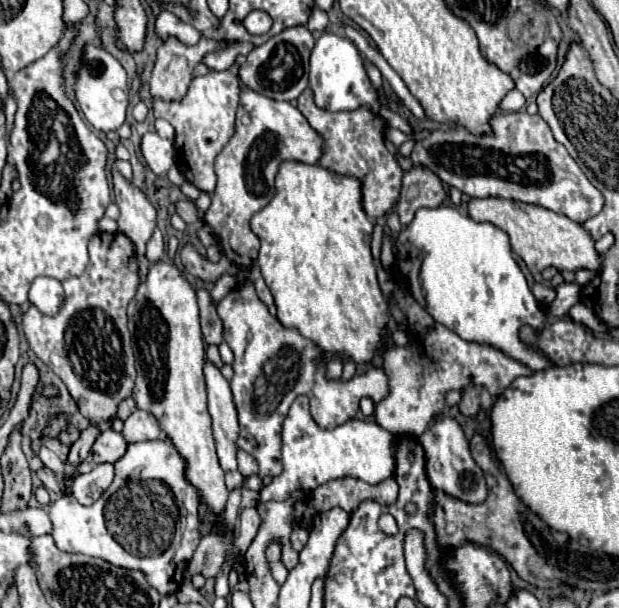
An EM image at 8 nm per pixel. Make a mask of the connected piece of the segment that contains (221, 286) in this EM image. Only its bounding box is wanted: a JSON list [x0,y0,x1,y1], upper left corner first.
[211,275,237,305]

